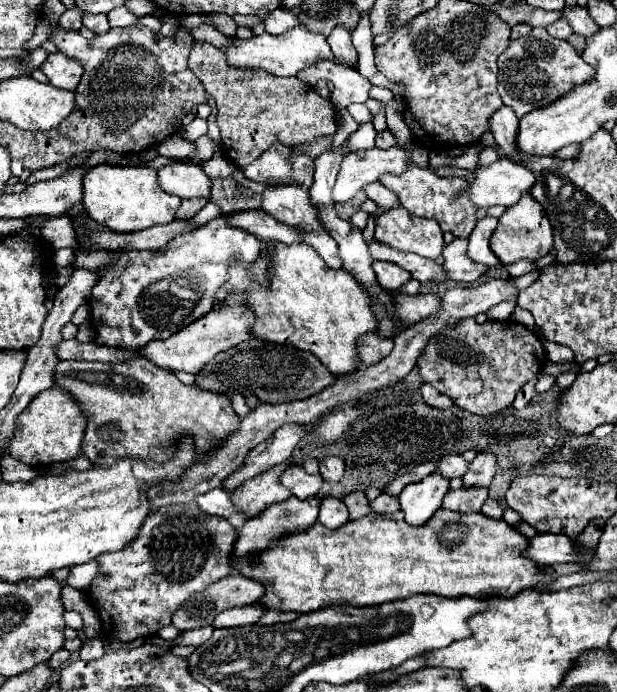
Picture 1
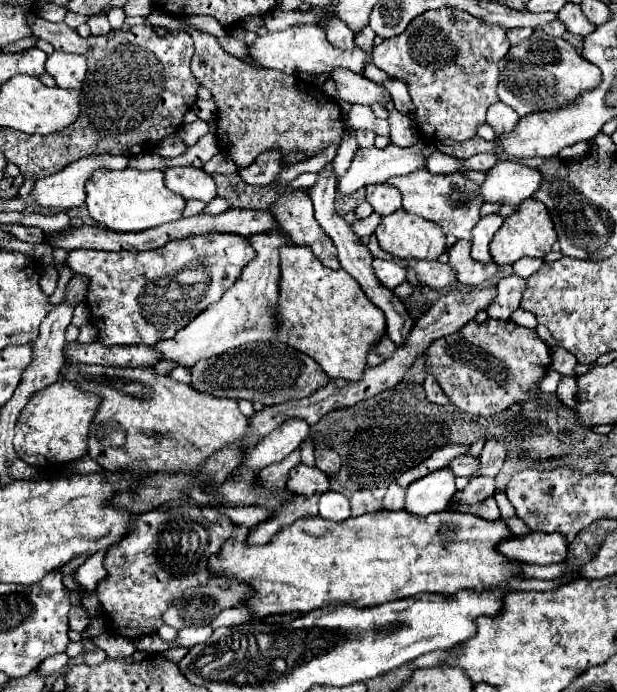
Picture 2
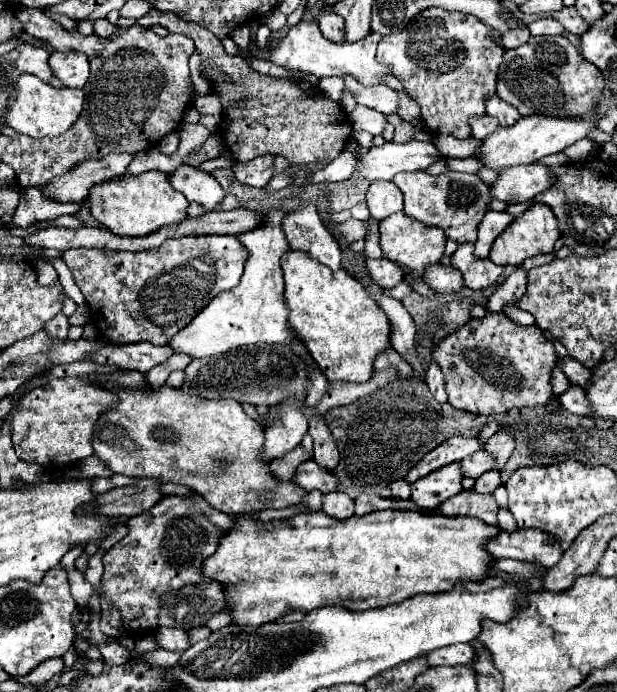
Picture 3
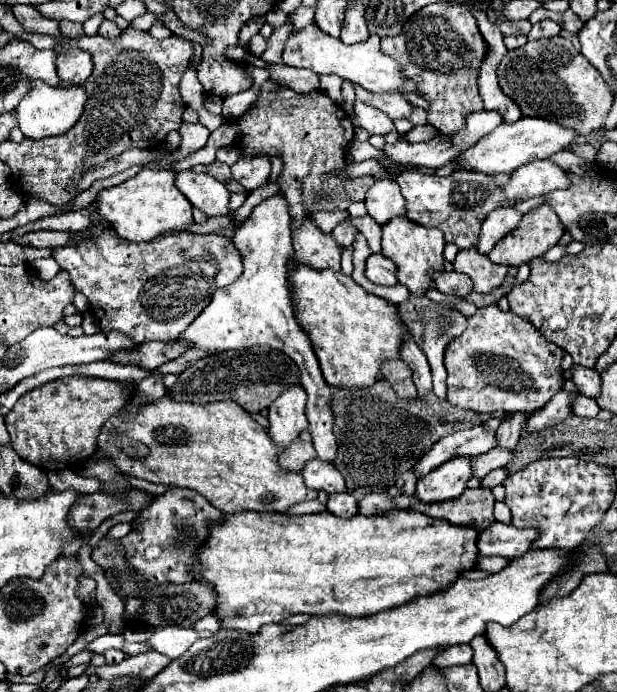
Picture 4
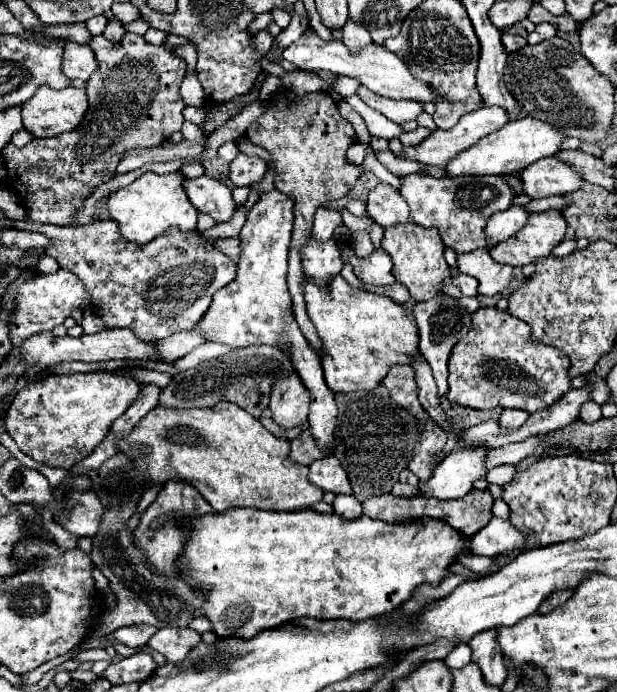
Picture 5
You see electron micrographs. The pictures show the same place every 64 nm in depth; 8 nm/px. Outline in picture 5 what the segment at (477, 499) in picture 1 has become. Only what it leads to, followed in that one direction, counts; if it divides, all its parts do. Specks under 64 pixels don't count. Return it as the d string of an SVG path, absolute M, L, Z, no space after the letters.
M508 464L496 466L496 468L492 468L488 472L488 484L500 484L500 486L504 486L504 484L508 484L508 480L512 480L514 474L516 474L514 466L508 466Z

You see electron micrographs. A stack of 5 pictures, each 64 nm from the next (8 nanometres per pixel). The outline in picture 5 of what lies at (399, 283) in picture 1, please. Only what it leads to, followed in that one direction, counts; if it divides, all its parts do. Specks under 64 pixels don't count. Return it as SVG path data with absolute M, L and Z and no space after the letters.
M338 244L342 250L342 258L354 266L354 272L358 278L362 278L366 284L374 286L390 286L394 284L392 276L392 260L390 256L378 248L368 258L356 258L350 244Z

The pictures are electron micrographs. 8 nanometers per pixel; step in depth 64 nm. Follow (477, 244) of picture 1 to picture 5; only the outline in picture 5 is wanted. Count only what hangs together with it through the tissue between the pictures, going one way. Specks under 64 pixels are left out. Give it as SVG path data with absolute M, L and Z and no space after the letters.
M510 206L508 210L492 214L484 228L488 250L498 242L514 236L526 224L526 220L528 220L528 212L522 206Z

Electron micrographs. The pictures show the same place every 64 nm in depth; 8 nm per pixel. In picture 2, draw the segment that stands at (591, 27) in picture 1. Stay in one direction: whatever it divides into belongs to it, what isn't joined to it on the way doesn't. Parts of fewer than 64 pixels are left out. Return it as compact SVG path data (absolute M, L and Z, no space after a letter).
M566 2L566 6L558 12L558 20L562 20L566 24L566 28L572 32L572 34L578 34L578 36L588 36L594 32L594 24L584 16L580 4L572 4L572 2Z

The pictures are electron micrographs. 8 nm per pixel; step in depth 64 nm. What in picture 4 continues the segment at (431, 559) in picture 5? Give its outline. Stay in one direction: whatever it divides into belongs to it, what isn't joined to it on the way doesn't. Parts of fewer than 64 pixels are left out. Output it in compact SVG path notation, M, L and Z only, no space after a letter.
M390 510L380 516L352 516L352 518L336 518L330 512L318 512L318 514L302 514L302 516L288 516L288 514L272 514L272 512L240 512L224 518L224 524L220 528L212 530L212 536L208 536L208 544L200 550L198 564L194 568L194 578L206 580L216 586L218 592L218 608L216 614L222 620L222 628L236 628L244 632L256 632L256 628L264 624L276 624L286 620L292 614L324 614L324 612L340 612L344 616L368 616L372 612L388 610L392 606L406 604L408 600L416 596L428 596L432 592L440 592L450 588L458 576L462 576L468 570L474 570L478 564L478 546L476 540L480 536L478 528L472 526L456 526L448 520L436 520L430 516L424 516L420 512L410 510Z

